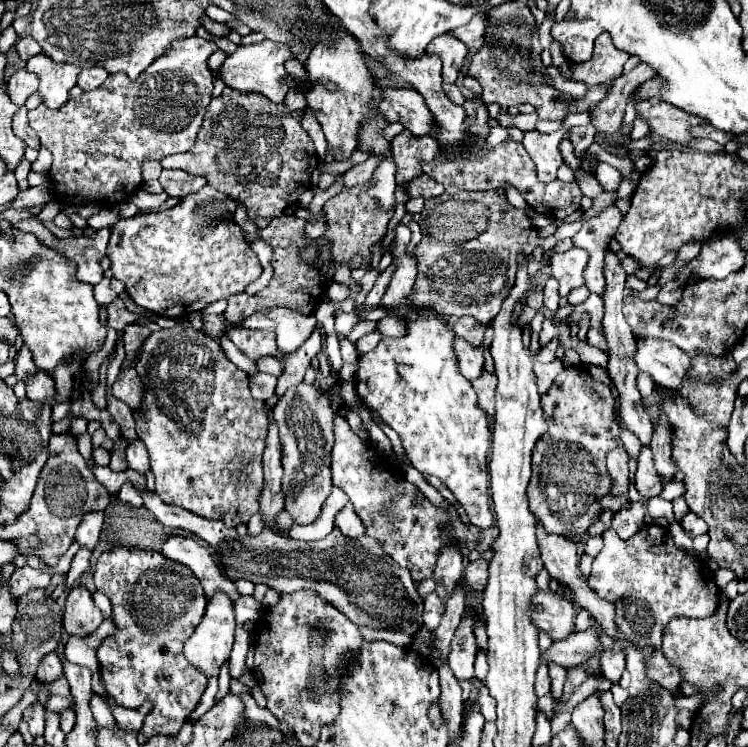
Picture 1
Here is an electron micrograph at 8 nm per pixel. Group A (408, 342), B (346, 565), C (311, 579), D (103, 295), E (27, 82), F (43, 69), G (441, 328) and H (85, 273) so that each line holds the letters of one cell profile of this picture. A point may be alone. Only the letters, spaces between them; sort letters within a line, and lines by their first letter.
A G
B C
D
E
F
H

